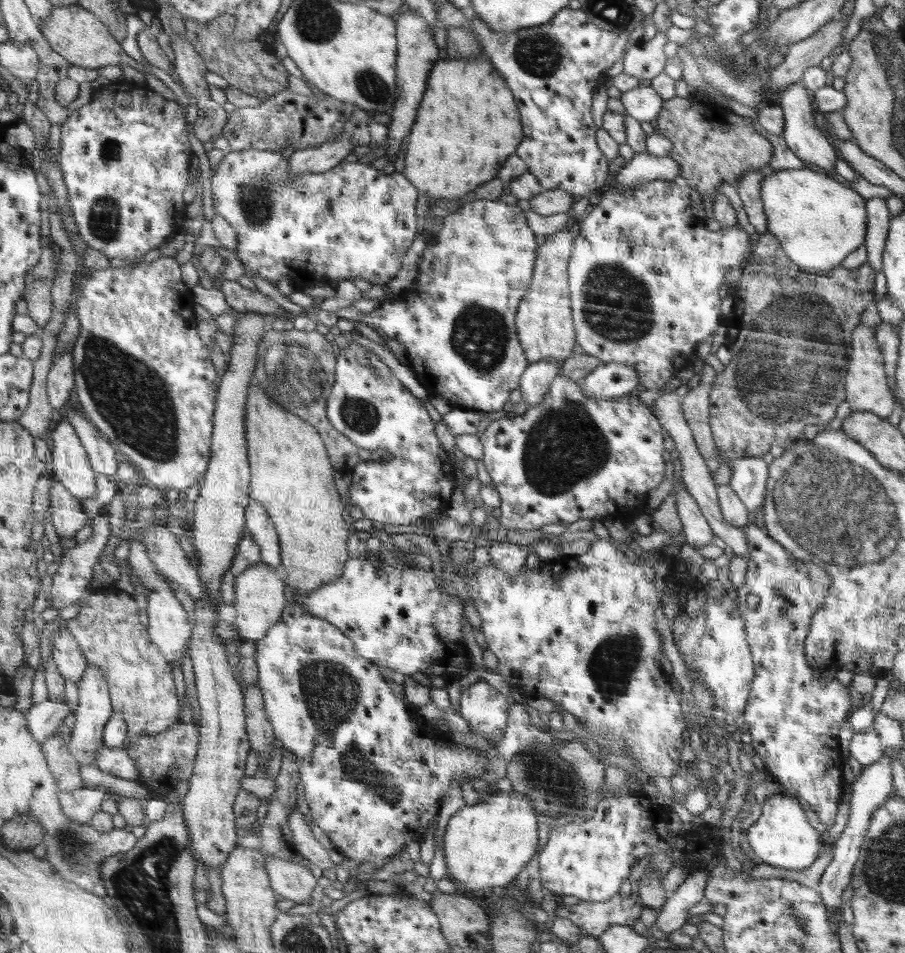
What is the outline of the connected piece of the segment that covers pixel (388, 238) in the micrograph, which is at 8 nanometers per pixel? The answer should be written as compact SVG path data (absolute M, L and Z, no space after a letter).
M244 150L242 152L228 152L226 158L220 162L218 170L213 176L213 199L216 207L217 215L224 216L228 219L242 236L242 264L247 271L248 276L253 273L268 280L271 284L277 283L283 276L288 276L293 284L293 288L302 291L309 286L329 284L335 285L340 280L353 280L355 276L365 278L372 284L387 285L396 272L400 270L400 262L406 254L406 250L410 248L410 244L414 242L414 234L416 234L416 196L418 190L414 188L413 182L405 176L404 172L394 171L392 174L385 174L380 165L366 164L356 162L342 162L333 169L326 172L302 172L302 174L293 174L290 169L290 160L282 156L282 152L276 151L260 151L260 150Z

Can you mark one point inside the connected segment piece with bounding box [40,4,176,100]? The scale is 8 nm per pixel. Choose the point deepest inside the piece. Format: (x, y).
(76, 32)

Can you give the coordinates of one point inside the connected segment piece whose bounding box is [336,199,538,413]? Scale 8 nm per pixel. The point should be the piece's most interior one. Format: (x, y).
(460, 340)

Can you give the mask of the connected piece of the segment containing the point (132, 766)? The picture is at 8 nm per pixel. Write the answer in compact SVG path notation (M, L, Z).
M104 744L98 748L96 754L96 766L102 771L139 782L142 780L142 773L138 767L138 761L128 753L127 748L110 748Z

